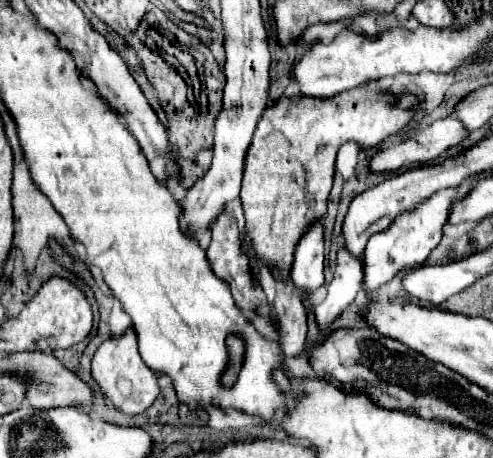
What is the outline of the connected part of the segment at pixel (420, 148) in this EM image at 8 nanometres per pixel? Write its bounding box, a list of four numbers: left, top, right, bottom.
[368,116,468,174]

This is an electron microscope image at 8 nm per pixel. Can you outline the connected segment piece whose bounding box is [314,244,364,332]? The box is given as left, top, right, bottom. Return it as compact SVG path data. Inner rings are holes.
M344 244L338 248L336 256L336 270L334 270L334 280L328 286L328 294L322 304L314 308L318 326L326 332L328 326L334 322L336 316L340 316L356 298L356 294L364 286L364 264L360 256L352 256Z

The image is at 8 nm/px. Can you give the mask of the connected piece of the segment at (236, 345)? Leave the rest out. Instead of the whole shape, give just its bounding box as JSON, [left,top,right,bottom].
[224,336,244,384]

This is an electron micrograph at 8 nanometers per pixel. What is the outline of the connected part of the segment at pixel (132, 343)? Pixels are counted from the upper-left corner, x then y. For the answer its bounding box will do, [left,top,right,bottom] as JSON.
[92,328,158,414]

